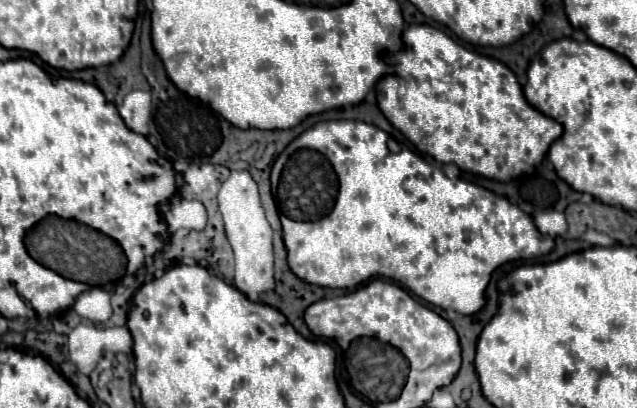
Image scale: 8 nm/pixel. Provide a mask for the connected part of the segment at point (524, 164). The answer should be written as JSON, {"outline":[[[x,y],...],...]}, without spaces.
{"outline":[[[410,25],[402,35],[402,43],[402,51],[388,51],[382,55],[382,61],[392,67],[392,73],[376,83],[376,99],[384,117],[402,131],[420,153],[428,153],[440,163],[454,163],[462,171],[486,179],[508,181],[534,171],[534,165],[544,159],[550,143],[562,135],[562,125],[558,121],[530,107],[516,75],[504,63],[468,51],[430,25]]]}

